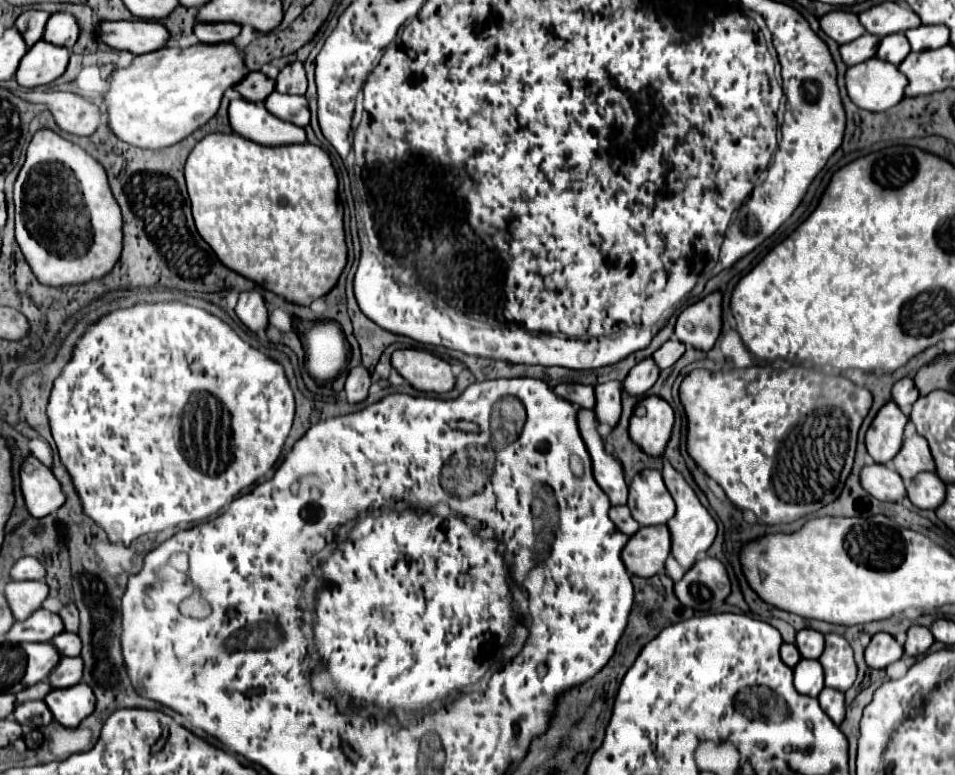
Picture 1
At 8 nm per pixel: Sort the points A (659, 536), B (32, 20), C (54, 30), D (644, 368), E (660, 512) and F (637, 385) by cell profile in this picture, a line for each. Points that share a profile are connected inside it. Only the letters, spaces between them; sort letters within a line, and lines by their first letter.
A
B
C
D F
E

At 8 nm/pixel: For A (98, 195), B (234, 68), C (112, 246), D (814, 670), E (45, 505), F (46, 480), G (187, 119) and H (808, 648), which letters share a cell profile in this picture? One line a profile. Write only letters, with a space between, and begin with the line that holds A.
A C
B G
D
E F
H

